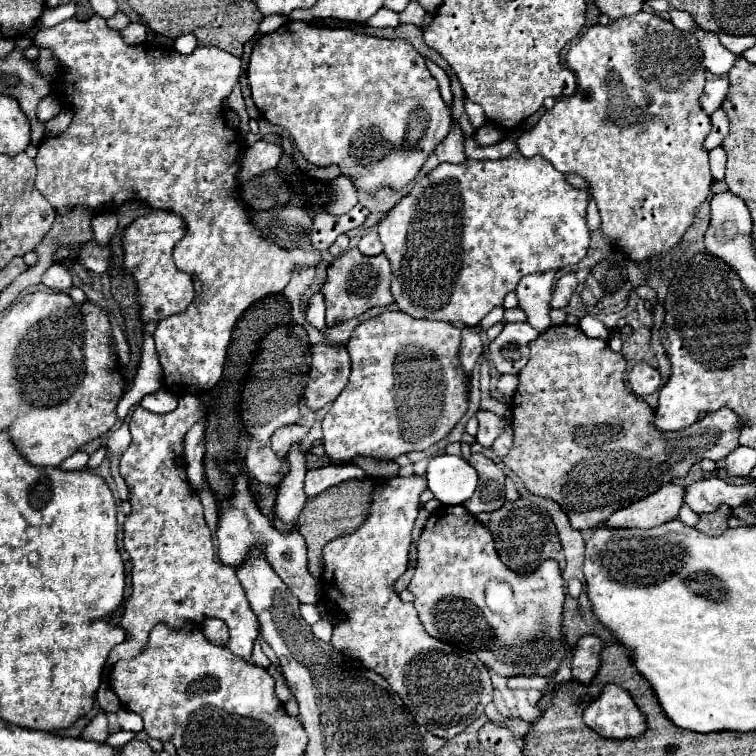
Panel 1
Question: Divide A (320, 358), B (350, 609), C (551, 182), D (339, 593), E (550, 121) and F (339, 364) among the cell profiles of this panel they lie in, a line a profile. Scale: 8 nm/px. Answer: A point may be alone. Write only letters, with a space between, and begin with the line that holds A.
A F
B D
C
E

